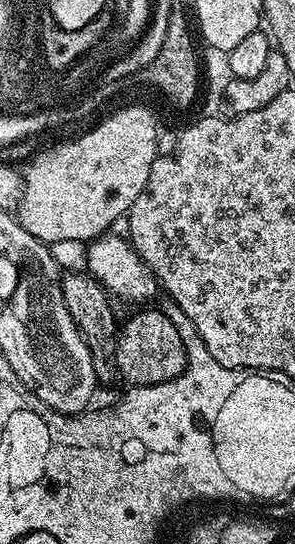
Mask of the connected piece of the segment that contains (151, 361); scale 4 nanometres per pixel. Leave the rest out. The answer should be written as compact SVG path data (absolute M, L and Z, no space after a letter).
M166 310L139 311L127 324L118 328L116 365L121 379L131 387L173 381L187 368L185 341L181 341L181 333L177 333L177 325L173 325Z

